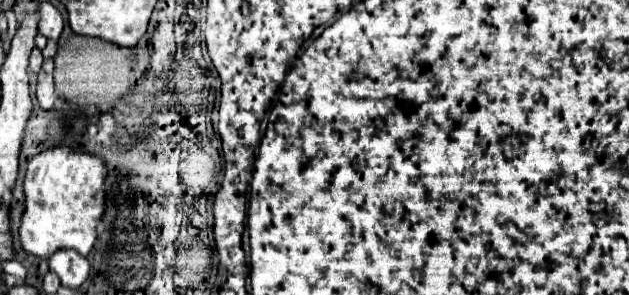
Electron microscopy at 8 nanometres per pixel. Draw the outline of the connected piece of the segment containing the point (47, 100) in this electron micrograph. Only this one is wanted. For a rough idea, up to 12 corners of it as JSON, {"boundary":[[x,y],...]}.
{"boundary":[[52,59],[38,73],[36,99],[44,111],[54,105]]}

